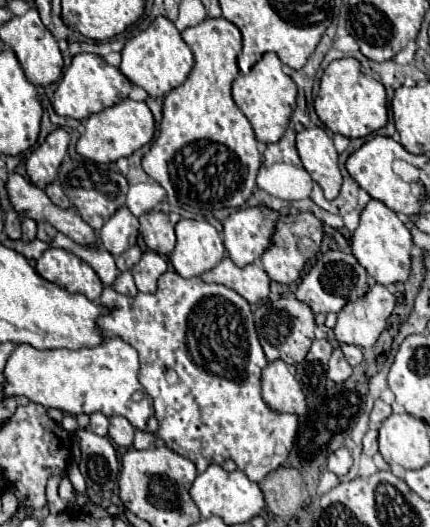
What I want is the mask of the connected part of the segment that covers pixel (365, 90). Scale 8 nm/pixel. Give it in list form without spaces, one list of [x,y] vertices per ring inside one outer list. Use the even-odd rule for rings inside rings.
[[[355,58],[333,60],[321,78],[321,88],[315,98],[319,120],[333,132],[347,138],[365,138],[387,124],[385,88],[375,78],[367,76]]]

